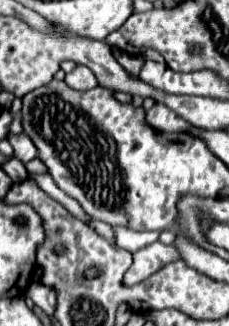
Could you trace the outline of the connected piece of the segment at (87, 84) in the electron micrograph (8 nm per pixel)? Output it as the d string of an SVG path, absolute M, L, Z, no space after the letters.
M76 66L68 76L66 76L66 84L74 90L90 90L90 88L96 88L98 82L92 74L90 68L86 66Z

